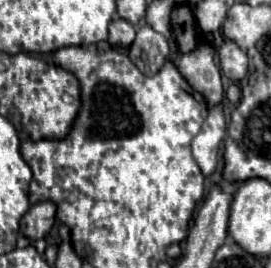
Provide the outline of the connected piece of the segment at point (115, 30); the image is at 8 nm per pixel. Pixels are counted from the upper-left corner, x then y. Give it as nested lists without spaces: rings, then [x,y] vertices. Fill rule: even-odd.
[[[113,19],[109,23],[109,43],[119,49],[127,49],[135,39],[135,27],[127,19]]]

